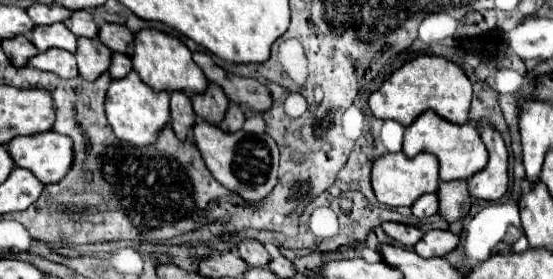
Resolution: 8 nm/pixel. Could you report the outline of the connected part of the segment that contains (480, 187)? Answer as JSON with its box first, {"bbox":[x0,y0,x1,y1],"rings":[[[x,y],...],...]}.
{"bbox":[468,124,508,200],"rings":[[[488,124],[478,126],[480,136],[488,148],[488,166],[468,180],[468,194],[476,200],[500,200],[508,190],[508,152],[502,136]]]}

